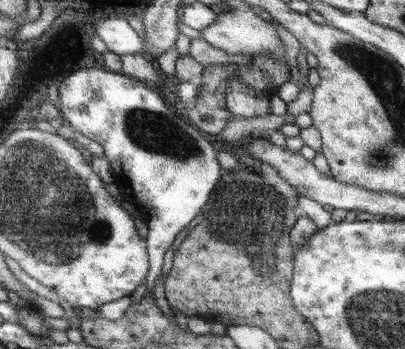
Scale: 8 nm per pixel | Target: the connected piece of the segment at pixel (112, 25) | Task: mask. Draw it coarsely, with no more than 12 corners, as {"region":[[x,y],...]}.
{"region":[[123,16],[95,32],[115,54],[144,54],[143,38]]}

